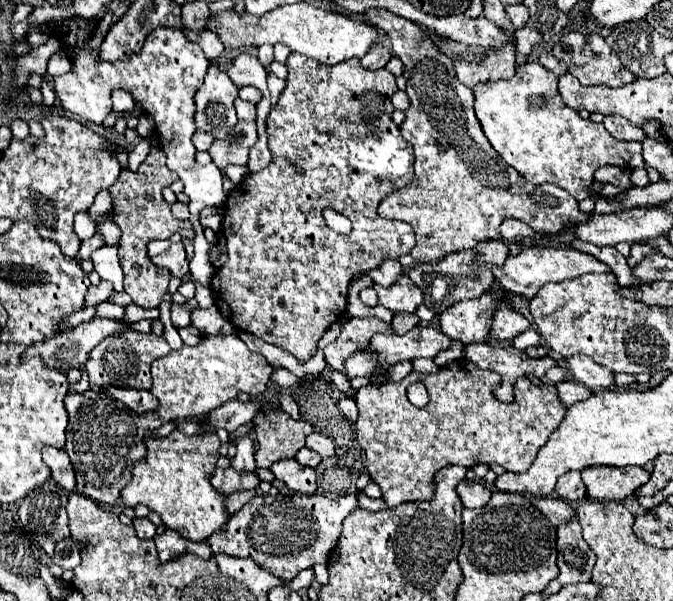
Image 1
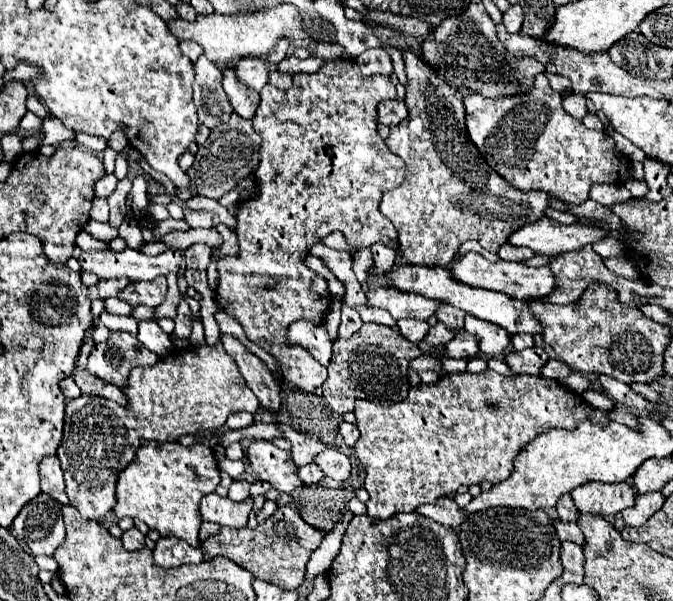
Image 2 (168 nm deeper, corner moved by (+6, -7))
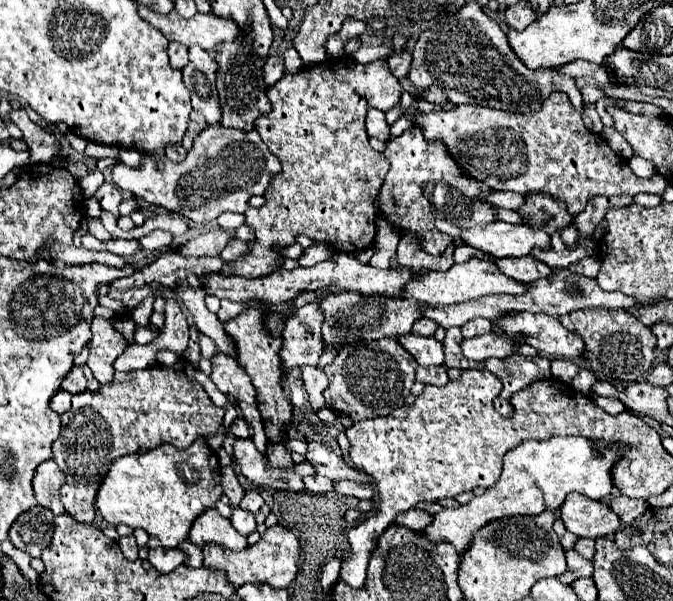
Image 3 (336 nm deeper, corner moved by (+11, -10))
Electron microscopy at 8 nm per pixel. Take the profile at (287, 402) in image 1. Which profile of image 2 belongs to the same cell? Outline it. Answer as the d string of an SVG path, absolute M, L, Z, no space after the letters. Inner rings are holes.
M219 335L219 339L225 345L225 351L237 361L241 375L249 383L251 391L259 397L261 405L269 411L279 411L281 409L281 385L275 381L273 371L261 363L257 355L245 349L241 341L237 341L233 335Z

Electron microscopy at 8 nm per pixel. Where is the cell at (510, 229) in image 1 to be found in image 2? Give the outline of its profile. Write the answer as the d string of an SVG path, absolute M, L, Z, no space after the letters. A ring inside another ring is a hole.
M505 243L505 245L501 245L501 249L497 251L497 255L503 261L523 261L523 259L531 259L533 251L529 251L529 247L517 247L517 245Z

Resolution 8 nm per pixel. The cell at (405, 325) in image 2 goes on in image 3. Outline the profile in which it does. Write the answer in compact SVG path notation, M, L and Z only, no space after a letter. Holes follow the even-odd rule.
M422 318L420 322L416 322L416 326L412 326L412 332L416 336L434 336L436 328L438 328L436 322L432 322L430 318Z

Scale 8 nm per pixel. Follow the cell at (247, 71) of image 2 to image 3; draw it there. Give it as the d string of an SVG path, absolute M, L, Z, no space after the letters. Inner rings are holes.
M272 54L266 64L264 64L264 82L268 86L272 86L276 80L280 80L284 76L284 56L282 54Z

